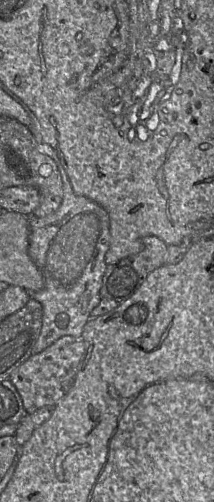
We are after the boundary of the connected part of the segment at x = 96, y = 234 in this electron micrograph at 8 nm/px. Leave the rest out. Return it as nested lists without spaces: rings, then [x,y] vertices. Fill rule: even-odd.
[[[33,134],[38,151],[49,156],[56,164],[63,186],[59,208],[45,217],[28,216],[28,253],[44,278],[44,287],[29,292],[43,307],[40,335],[32,354],[38,354],[63,336],[81,337],[91,311],[101,300],[100,290],[107,267],[106,253],[111,242],[110,220],[107,211],[95,201],[76,195],[55,150],[39,135]]]

